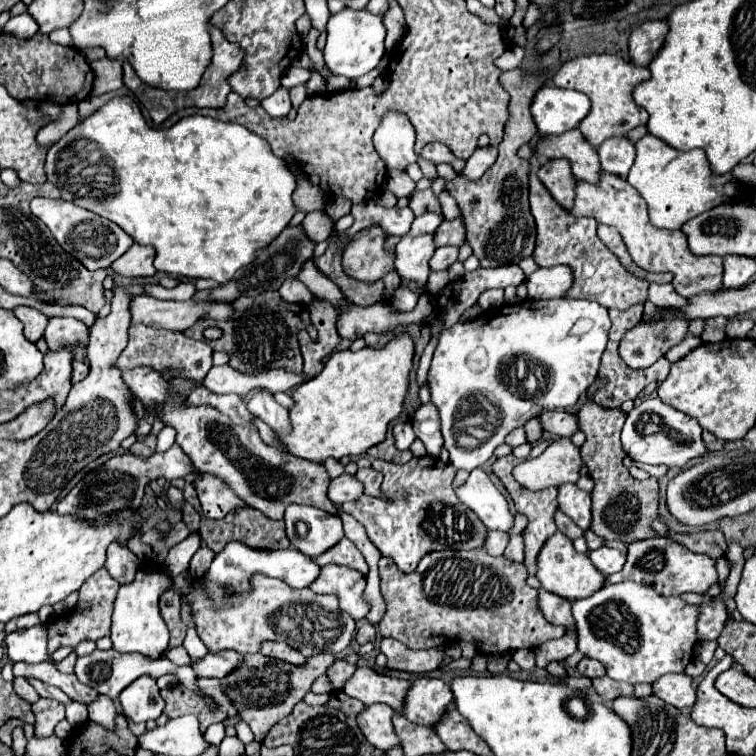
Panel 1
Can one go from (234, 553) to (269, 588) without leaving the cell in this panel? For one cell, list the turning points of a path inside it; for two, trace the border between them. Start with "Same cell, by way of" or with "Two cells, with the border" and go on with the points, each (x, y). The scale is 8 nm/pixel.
Two cells, with the border (230, 605), (234, 598), (251, 594), (252, 578), (258, 574), (280, 579), (295, 589), (309, 588)

